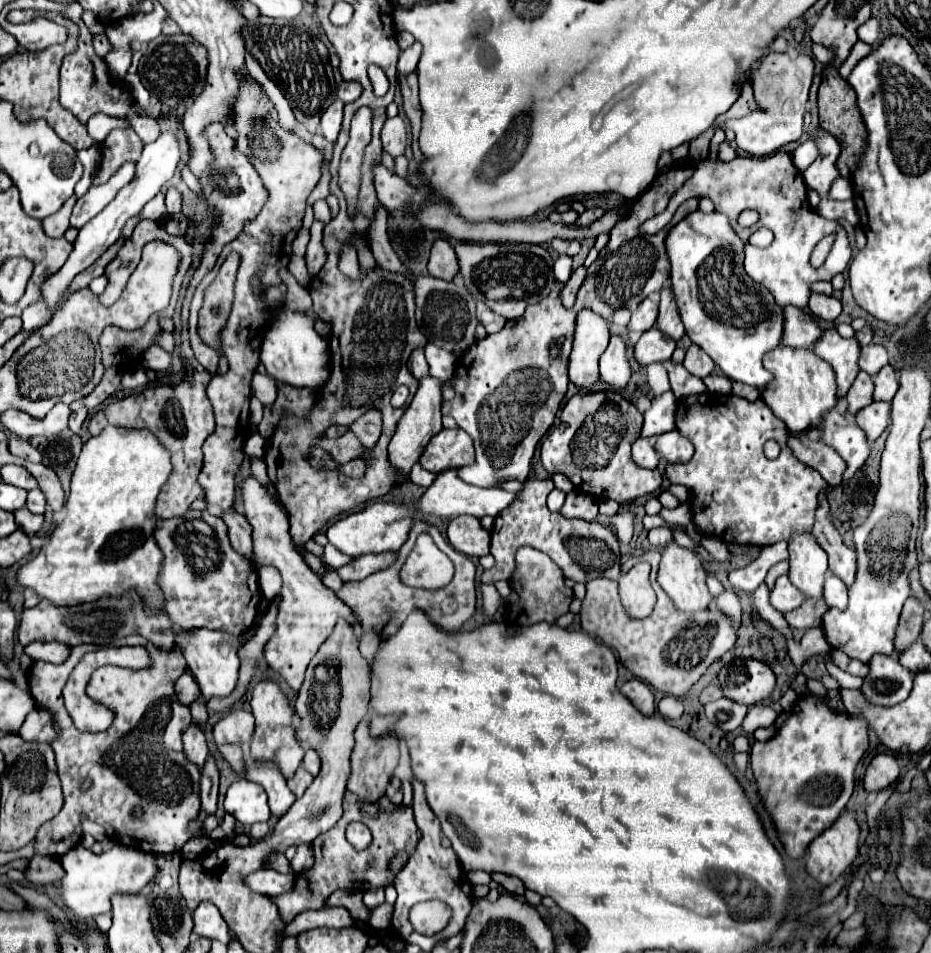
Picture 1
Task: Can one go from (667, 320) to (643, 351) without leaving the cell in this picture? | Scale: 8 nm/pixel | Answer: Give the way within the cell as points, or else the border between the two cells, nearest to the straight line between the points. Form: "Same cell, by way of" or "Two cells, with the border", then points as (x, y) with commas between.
Two cells, with the border (656, 325), (660, 329), (661, 333), (664, 333), (667, 337), (670, 337), (677, 343)

